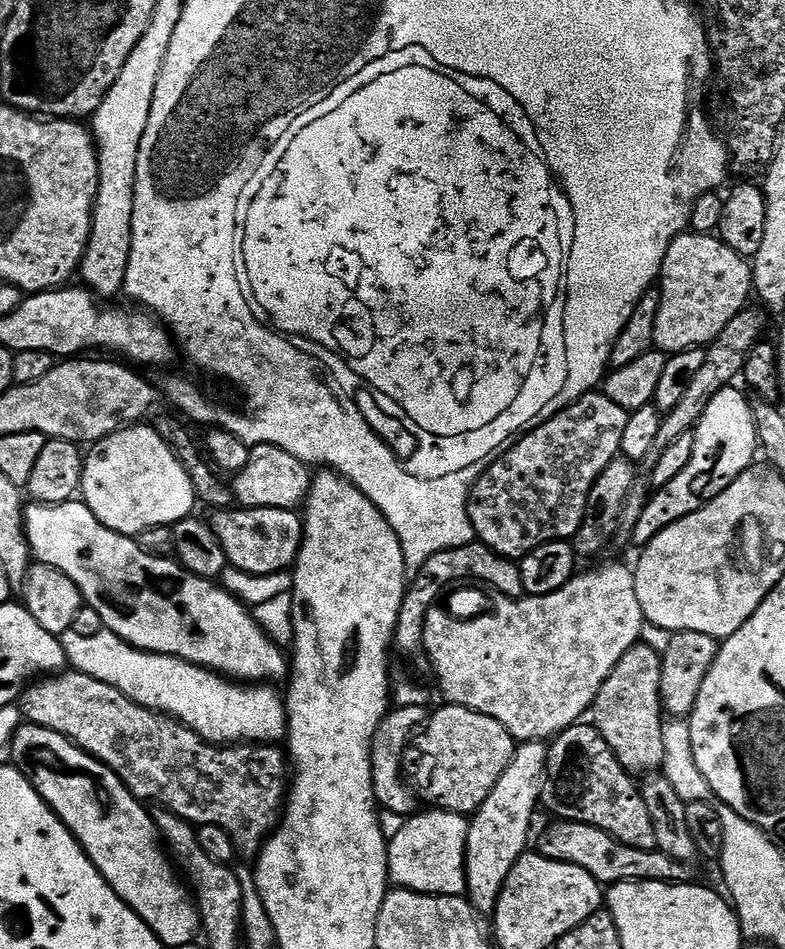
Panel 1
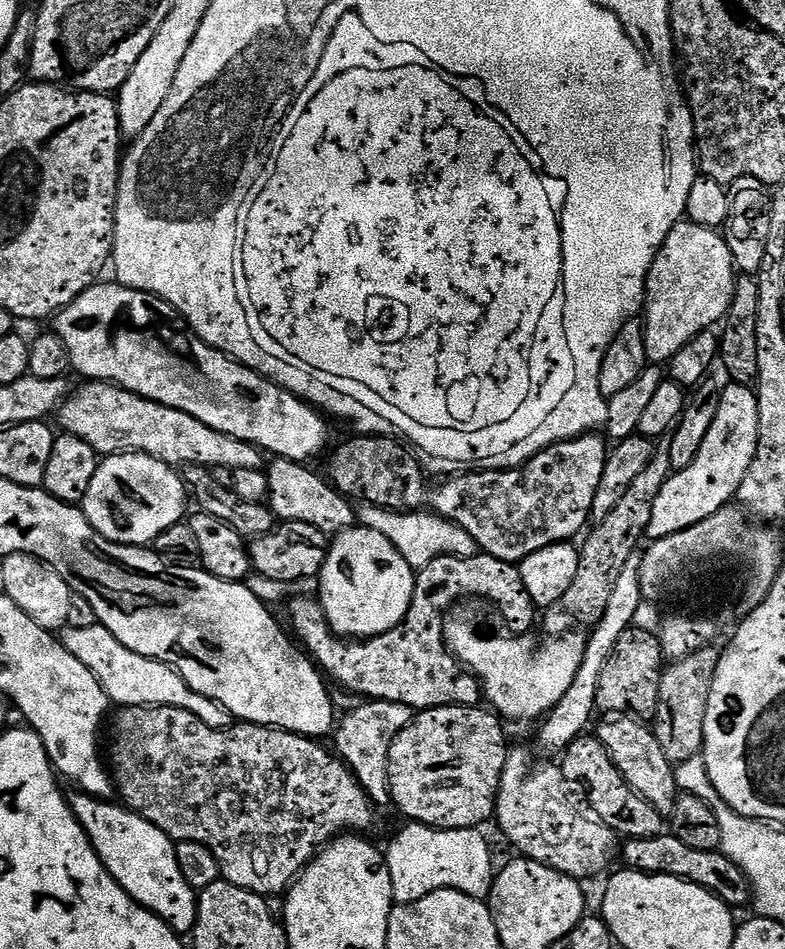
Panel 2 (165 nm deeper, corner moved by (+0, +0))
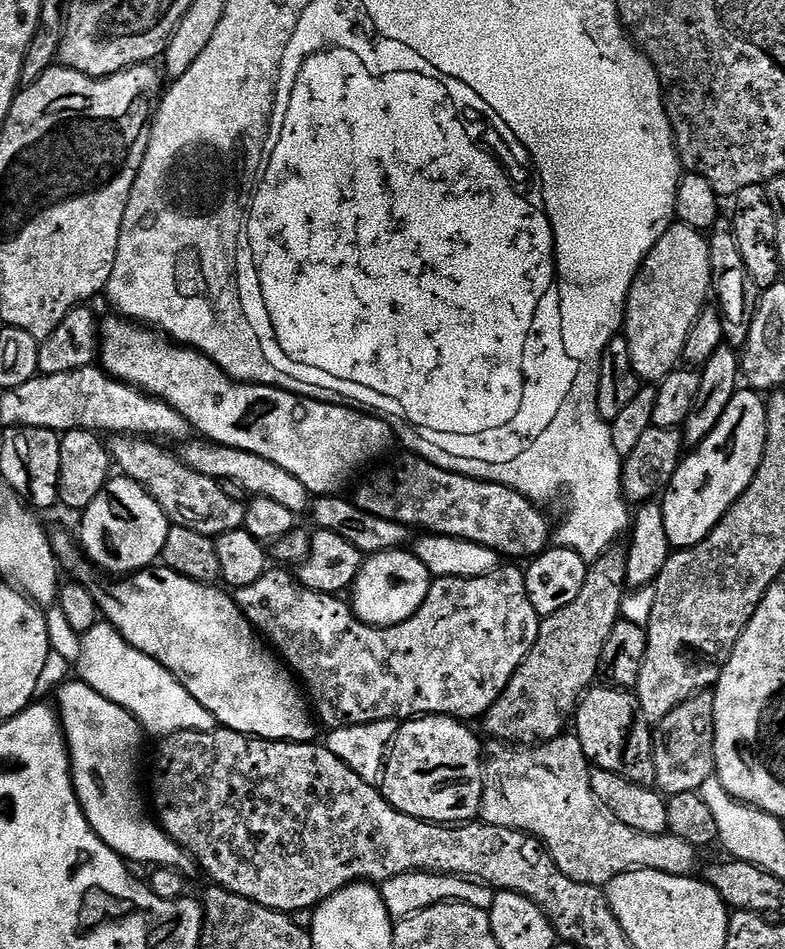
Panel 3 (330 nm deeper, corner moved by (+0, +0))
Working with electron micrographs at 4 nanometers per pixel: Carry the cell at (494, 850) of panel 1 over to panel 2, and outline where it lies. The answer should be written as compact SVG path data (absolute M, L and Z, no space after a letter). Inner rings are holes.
M637 554L630 558L630 562L626 562L626 566L622 566L622 574L618 574L618 583L614 585L614 590L610 594L610 602L606 602L606 614L602 614L602 618L591 629L592 637L590 635L587 637L584 645L584 661L573 684L570 685L570 690L566 690L566 694L562 694L562 702L558 702L558 706L554 706L551 712L543 717L542 723L539 725L539 727L541 726L540 744L546 751L562 754L579 736L583 736L589 731L588 723L592 720L592 712L597 711L596 695L598 694L598 678L602 678L602 666L606 662L606 658L610 658L610 654L614 654L614 646L618 646L618 638L622 638L622 634L626 634L626 630L633 627L634 614L638 614L638 606L645 603L640 585L640 571L643 562L643 555Z

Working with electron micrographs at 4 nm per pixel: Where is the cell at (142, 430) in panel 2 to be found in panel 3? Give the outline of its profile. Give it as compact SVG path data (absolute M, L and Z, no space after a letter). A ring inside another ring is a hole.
M203 438L189 439L183 448L182 459L186 462L186 466L198 470L198 474L206 474L212 480L227 482L229 485L237 484L242 491L248 492L249 497L271 498L274 502L286 506L286 510L291 512L303 514L303 512L309 511L310 494L306 490L306 486L302 486L302 482L298 482L298 478L294 478L294 474L282 470L282 466L274 466L274 462L270 462L258 454L213 444L212 441Z

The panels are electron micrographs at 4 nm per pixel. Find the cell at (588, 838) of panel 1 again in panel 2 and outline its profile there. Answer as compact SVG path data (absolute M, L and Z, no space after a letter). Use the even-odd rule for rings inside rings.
M673 834L628 840L625 845L625 848L624 845L622 848L622 856L624 852L624 860L628 863L625 865L633 872L646 872L650 876L673 876L697 884L729 906L749 903L748 879L744 877L738 865L730 862L730 858L724 855L723 851L693 850Z

